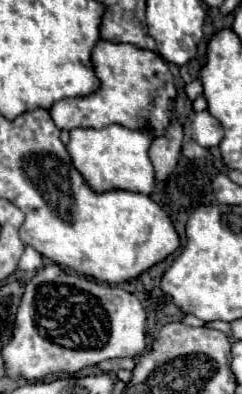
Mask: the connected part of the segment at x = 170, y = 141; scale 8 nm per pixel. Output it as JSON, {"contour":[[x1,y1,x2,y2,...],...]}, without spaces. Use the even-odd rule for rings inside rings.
{"contour":[[177,120,171,122,165,136,155,138,149,146,149,158,155,168,157,182,167,180,167,176,174,172,181,155,181,140,183,140,183,128]]}

